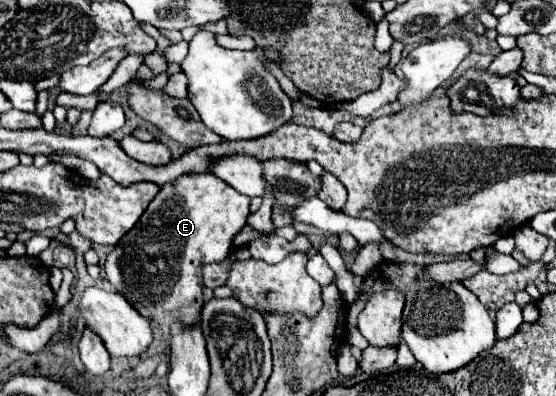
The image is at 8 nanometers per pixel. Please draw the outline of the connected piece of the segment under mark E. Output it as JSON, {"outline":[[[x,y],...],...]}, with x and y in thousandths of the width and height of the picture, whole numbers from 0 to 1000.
{"outline":[[[385,437],[324,447],[288,477],[259,543],[248,553],[248,563],[212,609],[205,634],[194,644],[187,669],[194,710],[255,801],[270,806],[277,861],[306,861],[306,831],[313,816],[338,826],[360,811],[360,785],[367,770],[363,674],[374,664],[396,664],[410,649],[417,629],[417,604],[424,598],[424,588],[435,583],[450,543],[446,518],[450,503],[442,492],[428,487],[424,477],[385,447]]]}

